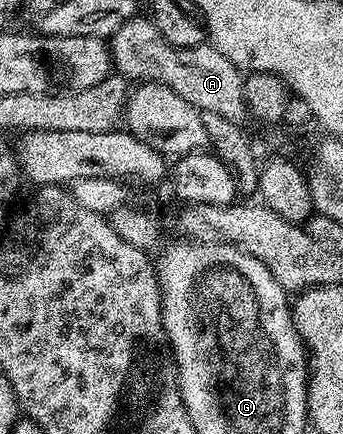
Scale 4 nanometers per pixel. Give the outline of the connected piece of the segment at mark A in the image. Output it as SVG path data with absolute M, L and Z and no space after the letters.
M136 16L115 29L109 47L112 67L126 79L157 82L177 92L200 112L217 112L217 116L240 124L248 121L244 75L215 46L174 46L161 36L150 17Z

